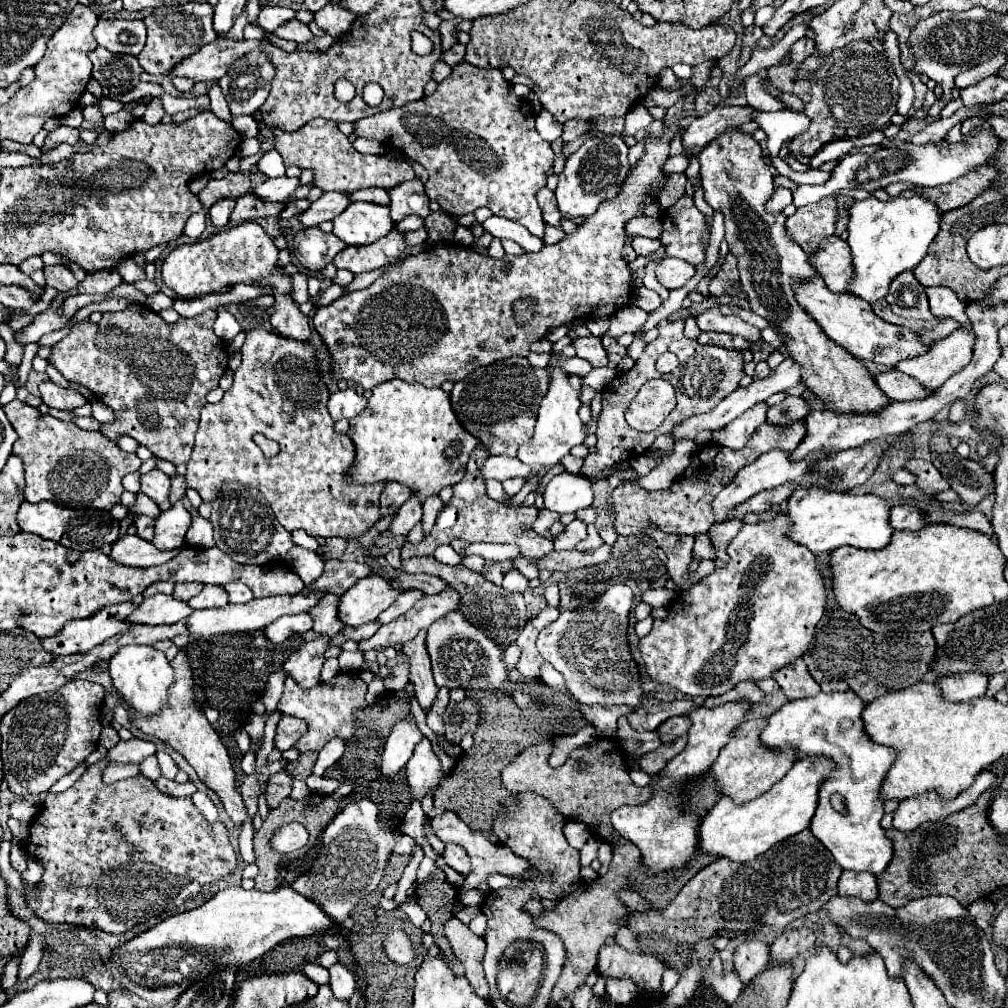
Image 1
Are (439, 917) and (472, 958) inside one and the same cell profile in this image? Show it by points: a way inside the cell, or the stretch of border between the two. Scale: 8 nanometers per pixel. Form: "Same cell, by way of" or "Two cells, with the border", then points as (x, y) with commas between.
Two cells, with the border (454, 916), (445, 925), (445, 935), (450, 942), (453, 955), (462, 963), (465, 969), (465, 976)

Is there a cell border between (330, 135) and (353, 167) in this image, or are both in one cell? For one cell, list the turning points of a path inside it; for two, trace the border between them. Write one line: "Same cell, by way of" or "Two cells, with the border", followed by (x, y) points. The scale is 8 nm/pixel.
Same cell, by way of (343, 159)

